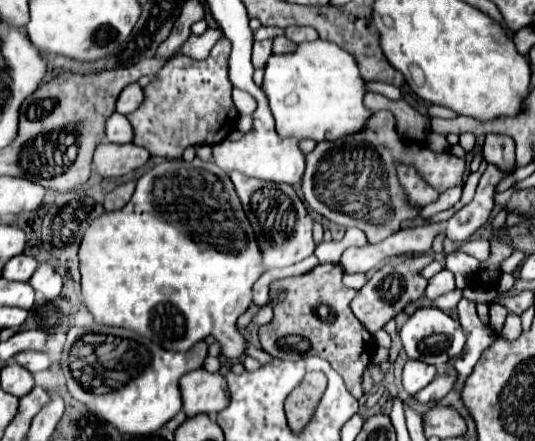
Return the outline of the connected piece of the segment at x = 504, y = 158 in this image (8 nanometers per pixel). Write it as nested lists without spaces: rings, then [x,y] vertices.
[[[488,133],[482,151],[484,151],[484,159],[488,163],[494,163],[500,169],[506,169],[508,173],[512,171],[512,167],[514,167],[514,139],[510,135]]]

